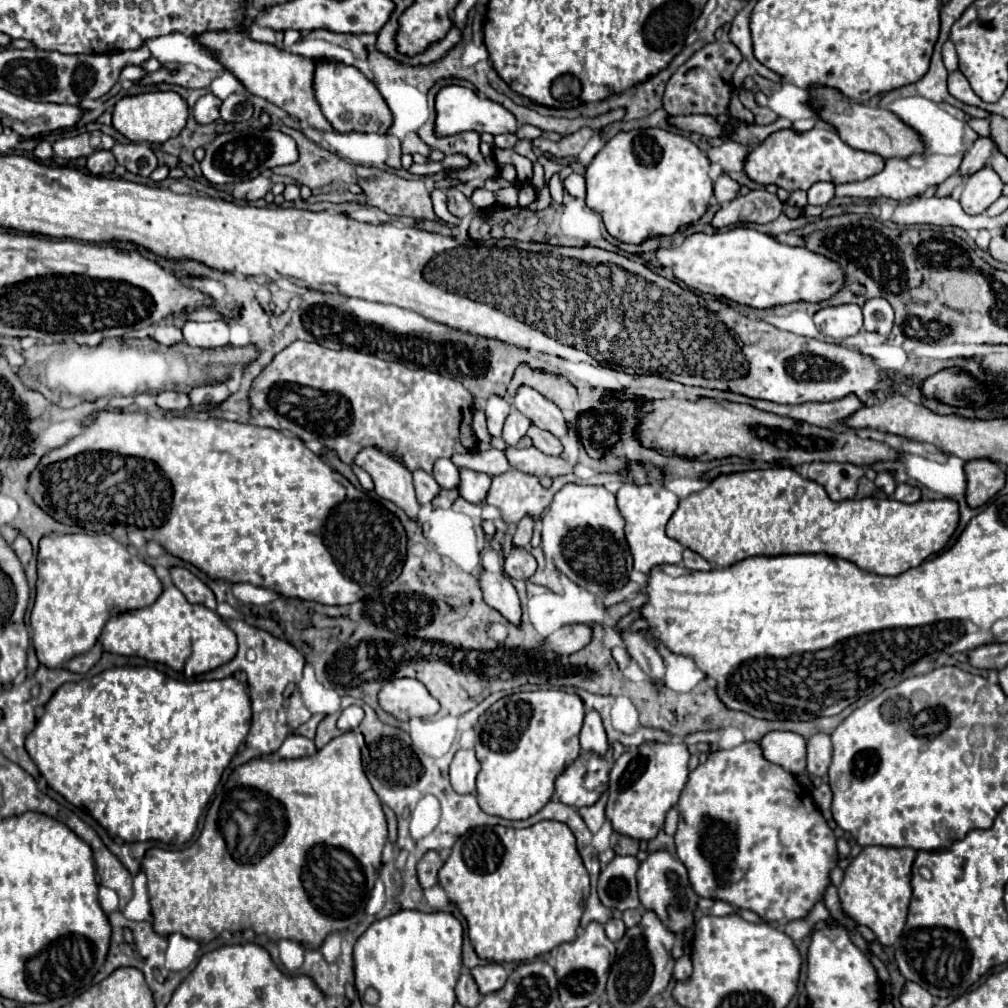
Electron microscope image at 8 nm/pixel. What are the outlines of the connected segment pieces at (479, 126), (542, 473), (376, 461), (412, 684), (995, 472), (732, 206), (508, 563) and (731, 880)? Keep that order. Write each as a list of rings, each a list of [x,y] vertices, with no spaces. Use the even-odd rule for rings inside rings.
[[[450,85],[444,87],[438,97],[436,97],[436,135],[444,137],[444,135],[454,135],[460,131],[478,131],[478,133],[492,133],[492,135],[500,135],[500,133],[516,133],[518,131],[518,121],[516,117],[512,117],[512,113],[508,113],[508,109],[504,109],[502,105],[496,105],[494,101],[488,101],[486,97],[480,97],[478,93],[474,93],[472,89],[466,87],[458,87],[458,85]]]
[[[508,447],[506,457],[514,469],[518,469],[522,473],[538,475],[538,477],[552,477],[554,479],[554,477],[568,475],[574,471],[574,465],[564,461],[562,457],[548,457],[548,455],[540,453],[536,447],[530,447],[530,449]]]
[[[362,449],[354,463],[362,467],[374,481],[374,491],[378,497],[392,501],[400,507],[412,521],[418,521],[420,505],[412,487],[412,473],[400,465],[394,457],[380,453],[380,449]]]
[[[408,677],[388,681],[378,695],[378,703],[398,721],[408,721],[412,717],[434,717],[440,711],[440,703],[426,691],[426,687]]]
[[[986,459],[968,461],[964,465],[966,473],[966,503],[972,509],[982,507],[990,497],[994,497],[1006,481],[1004,471]]]
[[[766,189],[750,191],[744,197],[736,197],[734,201],[726,203],[712,219],[714,229],[740,225],[740,223],[770,223],[778,219],[782,213],[782,203],[776,195],[768,193]]]
[[[512,549],[504,561],[504,575],[510,579],[528,581],[536,573],[536,559],[528,549]]]
[[[746,741],[734,749],[720,749],[708,755],[706,763],[690,771],[676,807],[680,811],[678,831],[674,835],[676,853],[686,865],[690,883],[700,897],[722,899],[740,909],[756,911],[768,923],[784,925],[806,917],[812,905],[824,899],[824,891],[830,885],[828,873],[838,863],[836,837],[816,809],[810,793],[798,785],[792,773],[768,763],[758,743]]]

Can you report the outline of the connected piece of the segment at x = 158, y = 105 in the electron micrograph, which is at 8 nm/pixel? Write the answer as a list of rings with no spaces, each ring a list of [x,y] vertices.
[[[142,93],[136,97],[124,97],[116,103],[112,113],[112,125],[116,131],[120,131],[124,137],[128,137],[134,143],[164,143],[170,137],[176,137],[188,119],[188,105],[178,93]]]

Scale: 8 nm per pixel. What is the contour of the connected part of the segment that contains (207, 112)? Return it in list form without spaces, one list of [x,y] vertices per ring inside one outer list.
[[[206,93],[206,95],[202,95],[198,101],[196,101],[196,105],[194,105],[194,109],[192,109],[192,115],[194,115],[194,119],[198,121],[198,123],[212,123],[212,121],[216,121],[220,115],[218,115],[218,109],[220,109],[220,105],[222,105],[222,101],[218,99],[218,97],[214,97],[212,93]]]

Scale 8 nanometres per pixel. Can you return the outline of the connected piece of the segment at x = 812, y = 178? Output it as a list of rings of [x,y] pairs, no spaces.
[[[782,129],[768,135],[756,149],[744,159],[744,173],[760,185],[778,185],[786,191],[810,189],[818,181],[830,181],[834,185],[864,181],[884,169],[884,159],[876,153],[866,153],[846,145],[836,133],[824,129],[812,129],[808,133],[796,133],[794,129]]]

